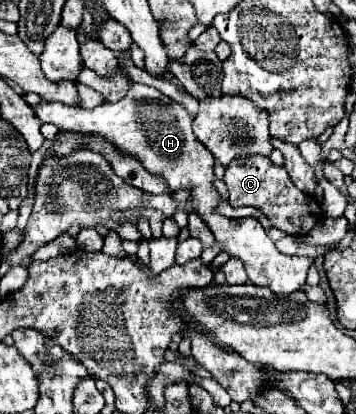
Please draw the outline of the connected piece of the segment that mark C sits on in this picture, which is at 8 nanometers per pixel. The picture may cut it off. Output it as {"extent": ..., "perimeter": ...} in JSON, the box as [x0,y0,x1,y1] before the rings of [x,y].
{"extent":[225,156,323,236],"perimeter":[[[247,156],[235,158],[225,168],[225,184],[229,190],[229,204],[237,206],[253,206],[259,208],[273,224],[273,228],[289,234],[289,236],[305,236],[309,230],[323,218],[321,204],[295,188],[285,166],[273,166],[267,156]]]}

